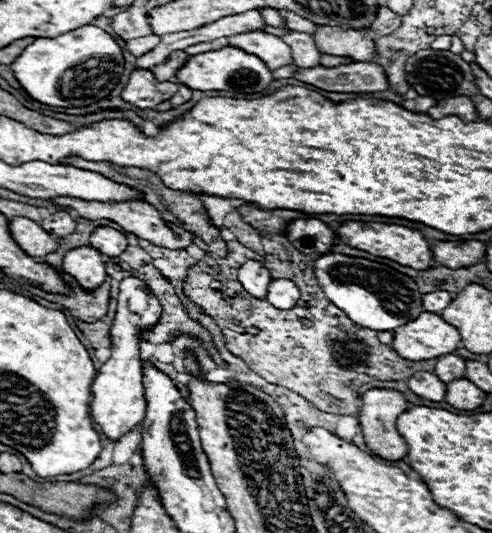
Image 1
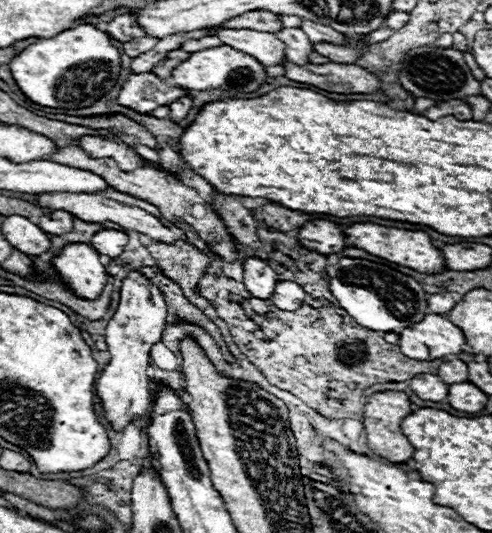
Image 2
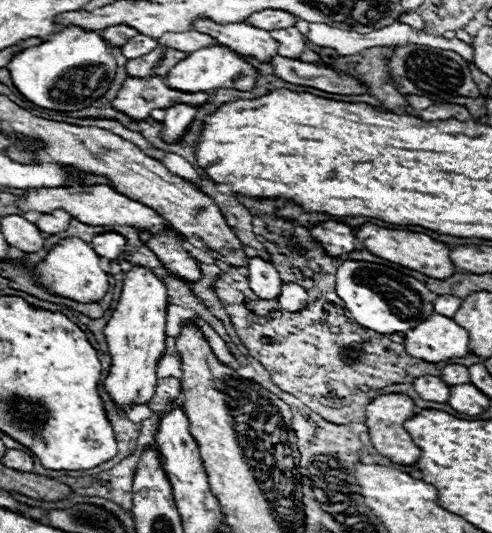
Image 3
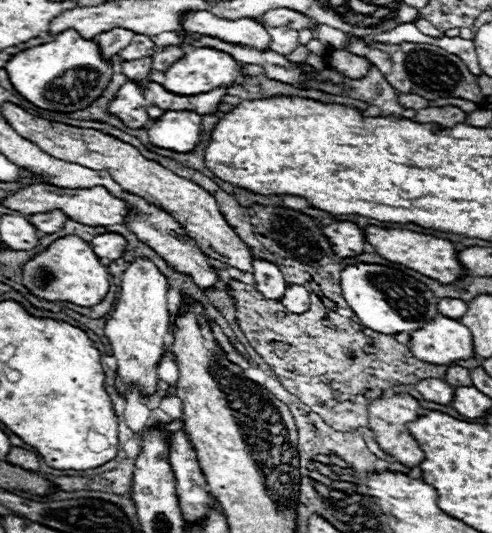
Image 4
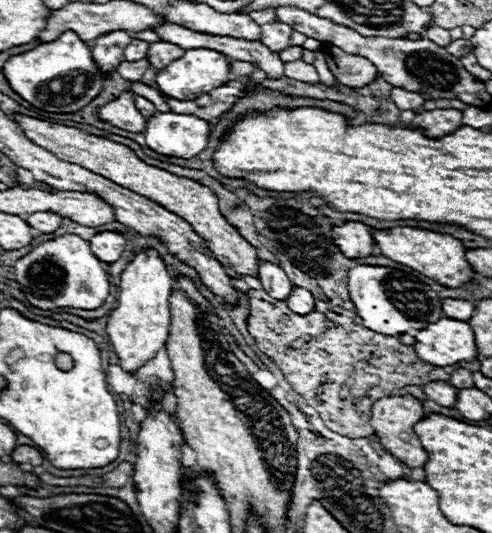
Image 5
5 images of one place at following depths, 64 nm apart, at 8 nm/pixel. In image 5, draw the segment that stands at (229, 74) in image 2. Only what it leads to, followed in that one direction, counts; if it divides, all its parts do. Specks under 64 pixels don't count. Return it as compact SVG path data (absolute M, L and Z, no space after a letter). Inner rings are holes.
M206 48L186 50L178 60L170 62L156 74L156 88L160 94L174 100L196 100L198 96L208 94L212 88L218 88L228 82L228 60L220 52Z

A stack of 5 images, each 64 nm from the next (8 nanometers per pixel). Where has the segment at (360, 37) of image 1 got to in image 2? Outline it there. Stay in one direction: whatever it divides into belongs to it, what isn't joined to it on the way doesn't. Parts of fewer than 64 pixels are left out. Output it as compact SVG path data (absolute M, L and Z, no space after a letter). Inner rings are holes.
M320 42L320 44L314 44L314 50L322 56L326 56L330 62L354 62L362 52L364 52L366 46L362 48L350 48L350 46L336 46L336 44L328 44L328 42Z

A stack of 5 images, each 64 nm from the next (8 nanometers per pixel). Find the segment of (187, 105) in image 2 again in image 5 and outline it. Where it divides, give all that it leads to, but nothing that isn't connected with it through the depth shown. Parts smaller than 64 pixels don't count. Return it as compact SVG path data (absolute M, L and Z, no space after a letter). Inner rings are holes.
M156 112L146 120L146 146L162 156L192 158L208 144L208 122L174 112Z

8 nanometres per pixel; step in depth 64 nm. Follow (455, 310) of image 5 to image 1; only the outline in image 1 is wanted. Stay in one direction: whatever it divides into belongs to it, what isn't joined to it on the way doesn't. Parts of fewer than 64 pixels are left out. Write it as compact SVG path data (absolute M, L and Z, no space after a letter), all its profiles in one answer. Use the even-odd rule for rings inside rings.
M430 292L430 294L424 294L422 302L428 312L440 314L452 302L452 294L450 292Z

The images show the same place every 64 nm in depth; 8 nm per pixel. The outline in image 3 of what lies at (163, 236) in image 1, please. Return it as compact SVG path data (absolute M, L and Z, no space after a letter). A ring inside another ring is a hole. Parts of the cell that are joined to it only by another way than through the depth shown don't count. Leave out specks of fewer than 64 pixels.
M96 184L96 186L74 186L74 188L36 188L28 190L28 194L20 196L16 200L16 206L22 212L40 212L48 214L52 210L66 210L72 218L82 220L84 224L94 224L94 226L134 226L134 228L146 228L152 232L164 230L164 222L160 214L156 214L152 208L114 192L106 184Z

